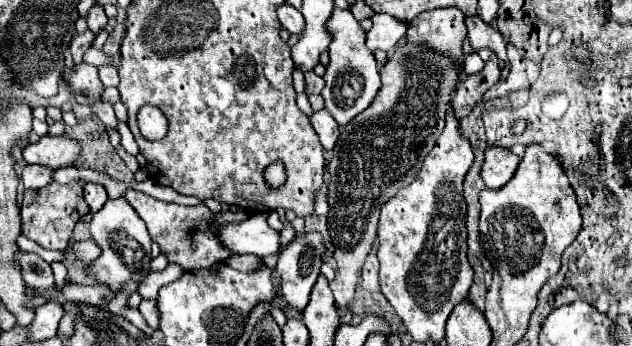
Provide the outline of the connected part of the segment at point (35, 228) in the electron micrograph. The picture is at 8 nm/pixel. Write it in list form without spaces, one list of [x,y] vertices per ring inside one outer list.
[[[49,182],[39,190],[25,190],[21,202],[21,234],[35,240],[47,250],[67,250],[73,238],[75,224],[91,212],[89,204],[83,200],[83,184],[59,184]]]

